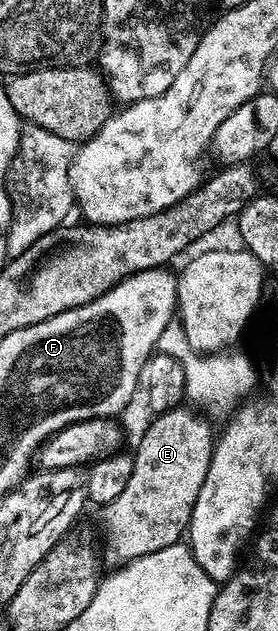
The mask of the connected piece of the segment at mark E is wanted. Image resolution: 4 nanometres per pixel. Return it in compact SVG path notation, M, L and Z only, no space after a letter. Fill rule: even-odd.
M179 406L159 413L155 419L134 451L126 490L99 509L100 524L104 527L102 556L112 566L123 566L146 554L154 554L154 550L181 543L194 502L198 502L198 490L202 490L206 470L210 470L214 432L212 436L209 421L199 411Z

